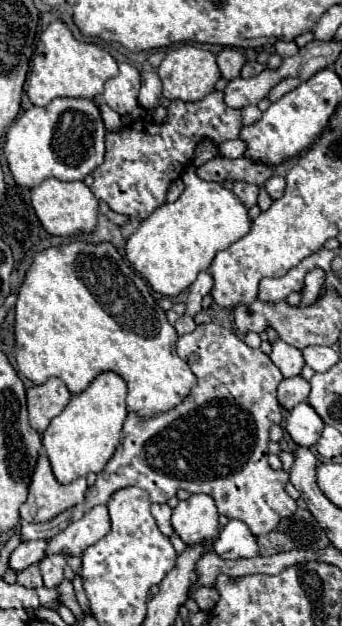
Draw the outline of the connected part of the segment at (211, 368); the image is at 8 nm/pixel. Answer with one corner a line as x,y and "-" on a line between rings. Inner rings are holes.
199,324
191,334
185,334
177,342
177,354
187,360
191,372
197,376
197,386
189,392
189,396
173,410
157,414
153,418
139,418
135,412
127,414
125,426
123,426
123,438
125,438
125,456
113,454
113,458
107,462
107,466
97,474
95,486
89,486
85,494
85,502
57,514
49,522
41,524
29,524
21,522
21,540
39,540
39,538
53,538
61,530
65,530
67,524
79,520
85,516
93,506
97,504
107,504
107,500
121,488
127,486
137,486
149,494
151,502
163,504
169,498
177,494
179,488
195,494
209,494
215,504
219,514
227,518
237,518
245,522
255,536
271,532
285,516
293,514
297,510
297,502
291,500
285,492
285,484
289,482
287,472
275,472
267,464
267,442
269,442
269,430
273,424
280,424
282,421
281,406
277,402
277,386
283,380
281,370
271,362
267,354
263,354
259,348
249,348
243,340
239,340
235,334
225,330
219,324
-
141,426
143,428
143,450
153,450
159,446
167,444
167,430
169,430
169,454
175,454
173,460
177,460
177,466
171,470
133,470
133,428
-
145,426
165,426
163,432
157,432
157,428
145,428

